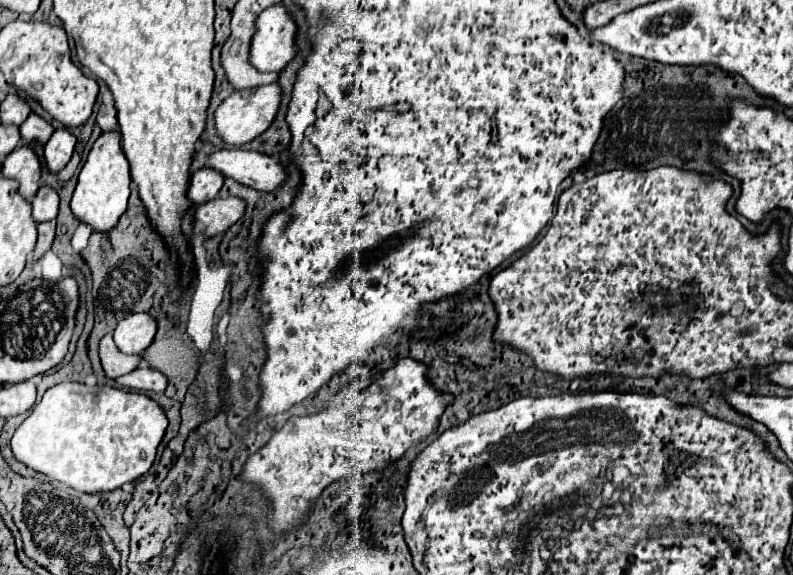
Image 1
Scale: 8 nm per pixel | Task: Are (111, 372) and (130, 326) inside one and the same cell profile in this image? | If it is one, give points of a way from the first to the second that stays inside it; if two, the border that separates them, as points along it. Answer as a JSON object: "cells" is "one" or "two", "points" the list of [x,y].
{"cells":"two","points":[[113,333],[113,339],[116,343],[116,346],[124,354],[142,355]]}

